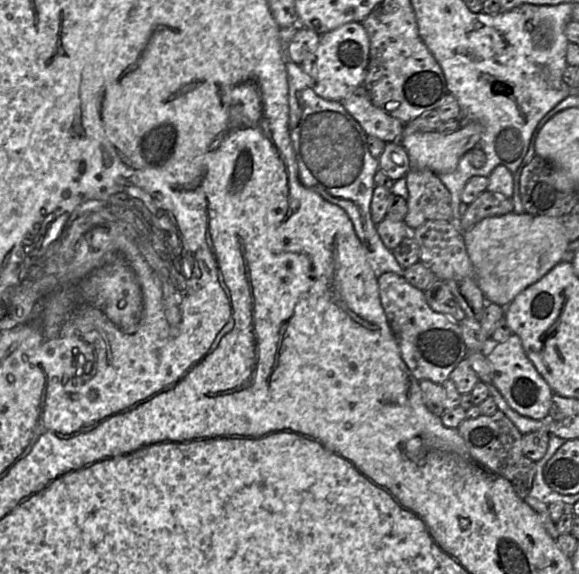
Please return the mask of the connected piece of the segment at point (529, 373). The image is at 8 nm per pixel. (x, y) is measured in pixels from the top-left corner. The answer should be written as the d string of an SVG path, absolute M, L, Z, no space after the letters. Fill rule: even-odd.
M516 334L502 343L493 343L482 351L492 367L492 384L507 404L519 414L535 420L543 420L549 413L553 391L526 355L522 342Z

